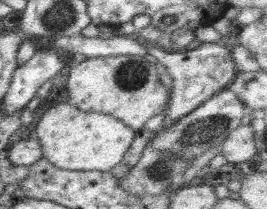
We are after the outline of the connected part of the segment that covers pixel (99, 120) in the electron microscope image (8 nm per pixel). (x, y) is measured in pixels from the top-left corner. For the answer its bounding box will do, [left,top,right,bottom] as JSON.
[36,102,137,172]

